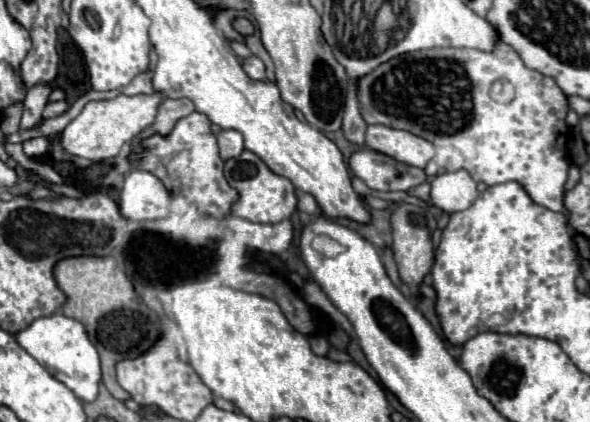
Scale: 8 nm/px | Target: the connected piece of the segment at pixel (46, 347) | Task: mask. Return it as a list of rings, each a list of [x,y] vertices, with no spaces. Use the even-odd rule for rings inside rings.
[[[52,314],[48,318],[34,320],[26,330],[16,334],[16,340],[32,358],[36,358],[54,378],[66,384],[80,400],[92,402],[98,398],[98,386],[102,382],[100,356],[86,336],[82,324],[62,314]]]

